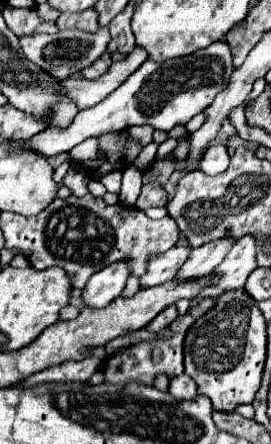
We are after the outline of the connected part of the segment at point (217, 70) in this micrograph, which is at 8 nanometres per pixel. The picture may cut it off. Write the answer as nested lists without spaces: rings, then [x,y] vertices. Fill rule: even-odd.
[[[226,41],[212,43],[210,47],[178,57],[168,59],[164,63],[154,63],[146,59],[146,63],[134,71],[112,95],[108,95],[98,105],[80,111],[68,127],[48,127],[40,135],[22,143],[22,149],[36,151],[44,157],[54,157],[60,153],[68,153],[78,143],[100,137],[112,131],[124,131],[132,125],[152,125],[160,131],[170,131],[176,125],[186,125],[194,115],[202,113],[212,99],[224,91],[230,81],[234,67],[232,67],[232,53]]]

